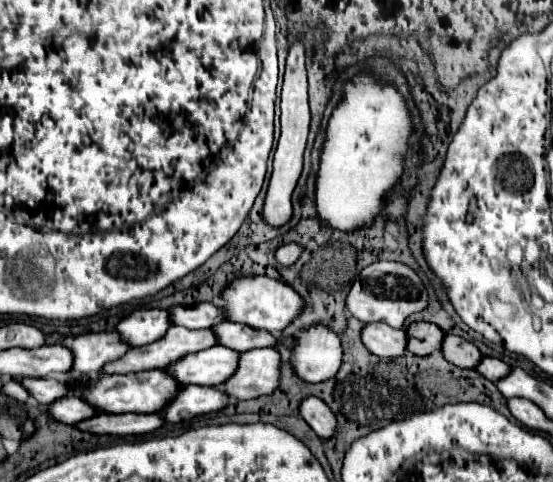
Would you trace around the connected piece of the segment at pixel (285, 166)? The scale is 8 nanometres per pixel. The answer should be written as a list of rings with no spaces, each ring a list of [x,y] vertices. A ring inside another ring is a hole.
[[[296,40],[288,48],[286,58],[286,72],[284,72],[284,86],[282,86],[282,102],[280,102],[280,122],[282,122],[282,136],[278,140],[278,148],[274,154],[274,172],[268,186],[268,196],[264,204],[264,220],[272,226],[282,226],[292,218],[292,192],[302,172],[302,158],[308,140],[308,126],[310,126],[310,108],[308,108],[308,80],[306,80],[306,52],[304,40]]]

